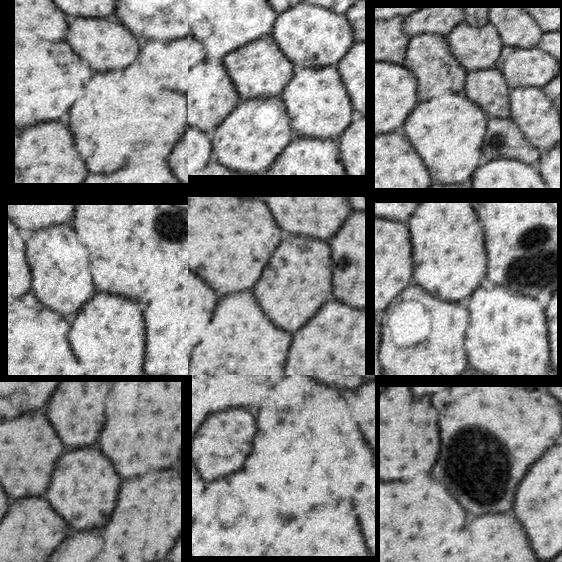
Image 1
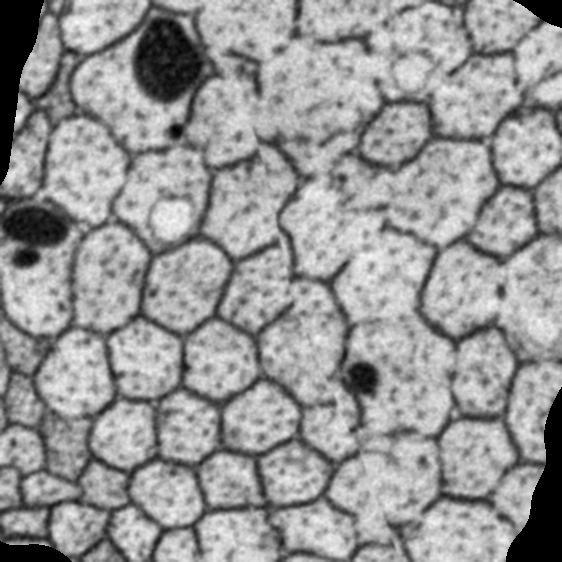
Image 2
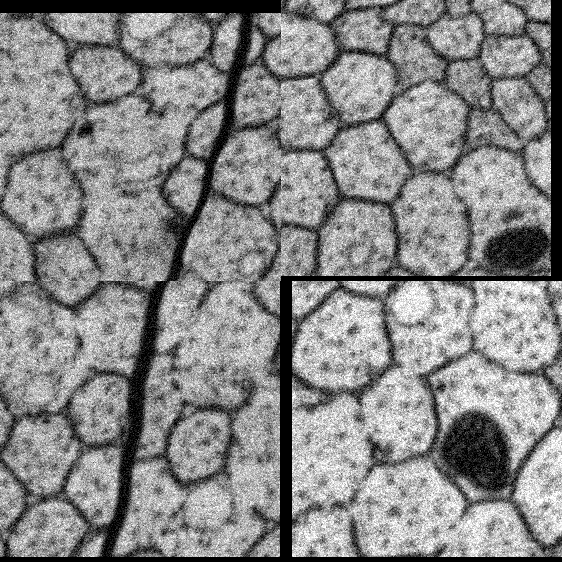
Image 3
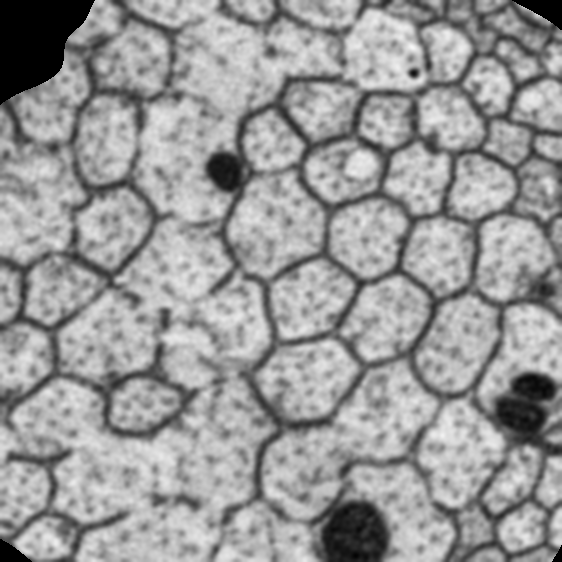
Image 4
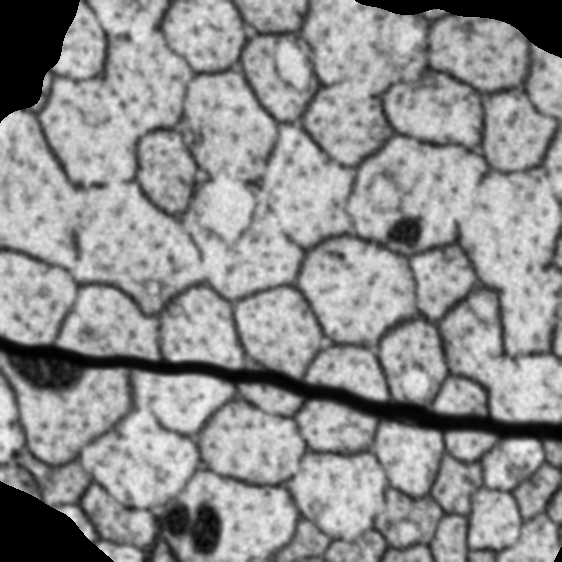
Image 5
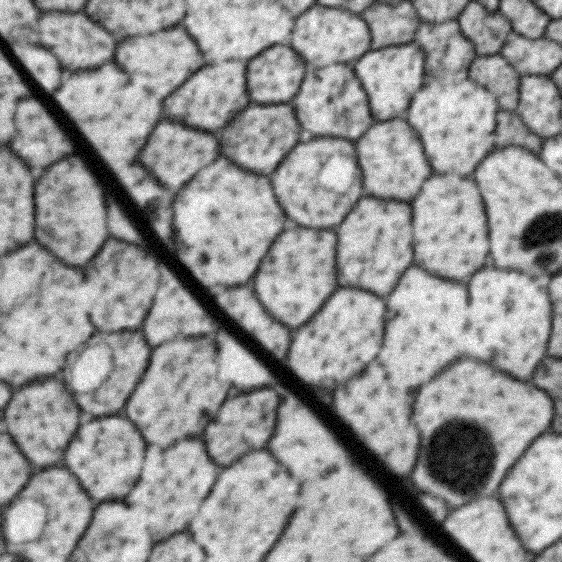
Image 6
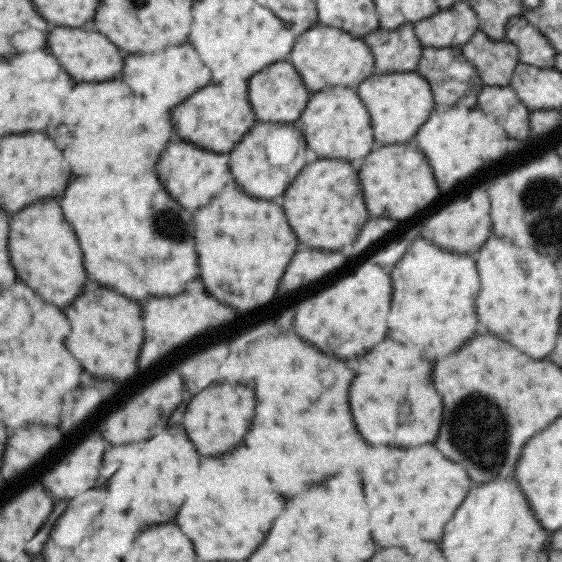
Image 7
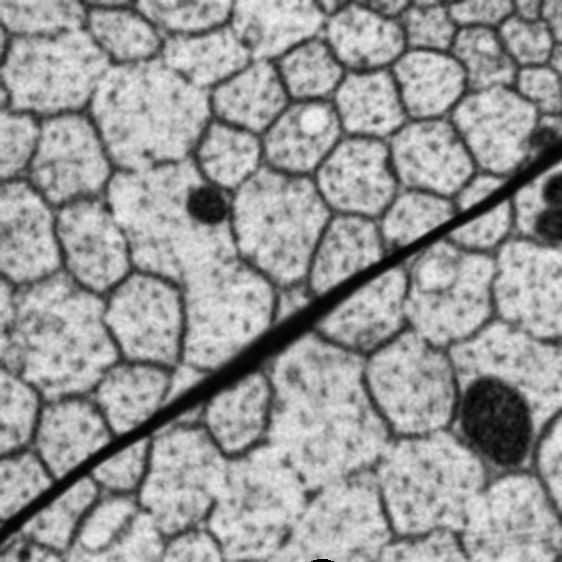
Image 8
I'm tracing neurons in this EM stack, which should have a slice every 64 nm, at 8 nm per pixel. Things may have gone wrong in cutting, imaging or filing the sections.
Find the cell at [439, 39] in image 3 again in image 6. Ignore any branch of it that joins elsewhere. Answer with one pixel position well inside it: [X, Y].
[489, 32]

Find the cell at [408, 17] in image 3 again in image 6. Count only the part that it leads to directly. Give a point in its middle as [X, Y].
[449, 0]

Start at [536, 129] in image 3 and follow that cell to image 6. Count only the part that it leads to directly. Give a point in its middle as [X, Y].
[541, 105]

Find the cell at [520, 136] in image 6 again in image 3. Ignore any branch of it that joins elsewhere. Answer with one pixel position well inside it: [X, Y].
[486, 128]

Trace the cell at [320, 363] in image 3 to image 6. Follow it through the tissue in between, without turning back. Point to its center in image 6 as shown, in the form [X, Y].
[345, 338]

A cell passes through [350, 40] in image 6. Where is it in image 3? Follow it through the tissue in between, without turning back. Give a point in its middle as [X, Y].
[297, 46]

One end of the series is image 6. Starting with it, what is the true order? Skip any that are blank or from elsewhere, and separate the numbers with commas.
6, 5, 7, 4, 8, 1, 2, 3

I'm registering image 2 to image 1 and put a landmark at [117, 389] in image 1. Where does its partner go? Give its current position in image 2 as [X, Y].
[459, 231]

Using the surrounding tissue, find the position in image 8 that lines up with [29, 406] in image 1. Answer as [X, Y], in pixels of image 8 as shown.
[76, 394]

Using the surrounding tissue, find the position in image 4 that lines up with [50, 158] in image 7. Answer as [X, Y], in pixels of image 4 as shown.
[163, 58]

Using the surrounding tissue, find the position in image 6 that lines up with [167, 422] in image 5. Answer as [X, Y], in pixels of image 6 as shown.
[461, 319]

